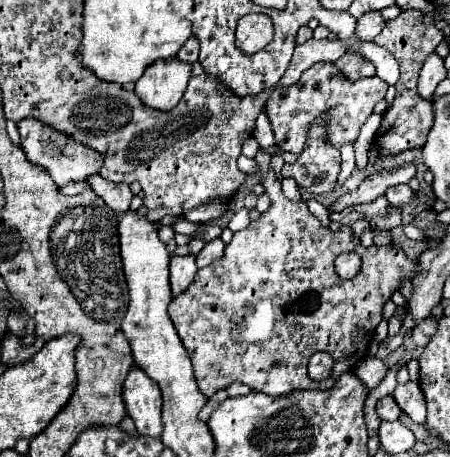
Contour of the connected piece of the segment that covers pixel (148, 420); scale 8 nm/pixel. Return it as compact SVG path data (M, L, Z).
M135 363L131 365L125 385L123 385L123 401L127 415L135 421L135 427L141 435L161 437L161 391L155 381L145 375Z

